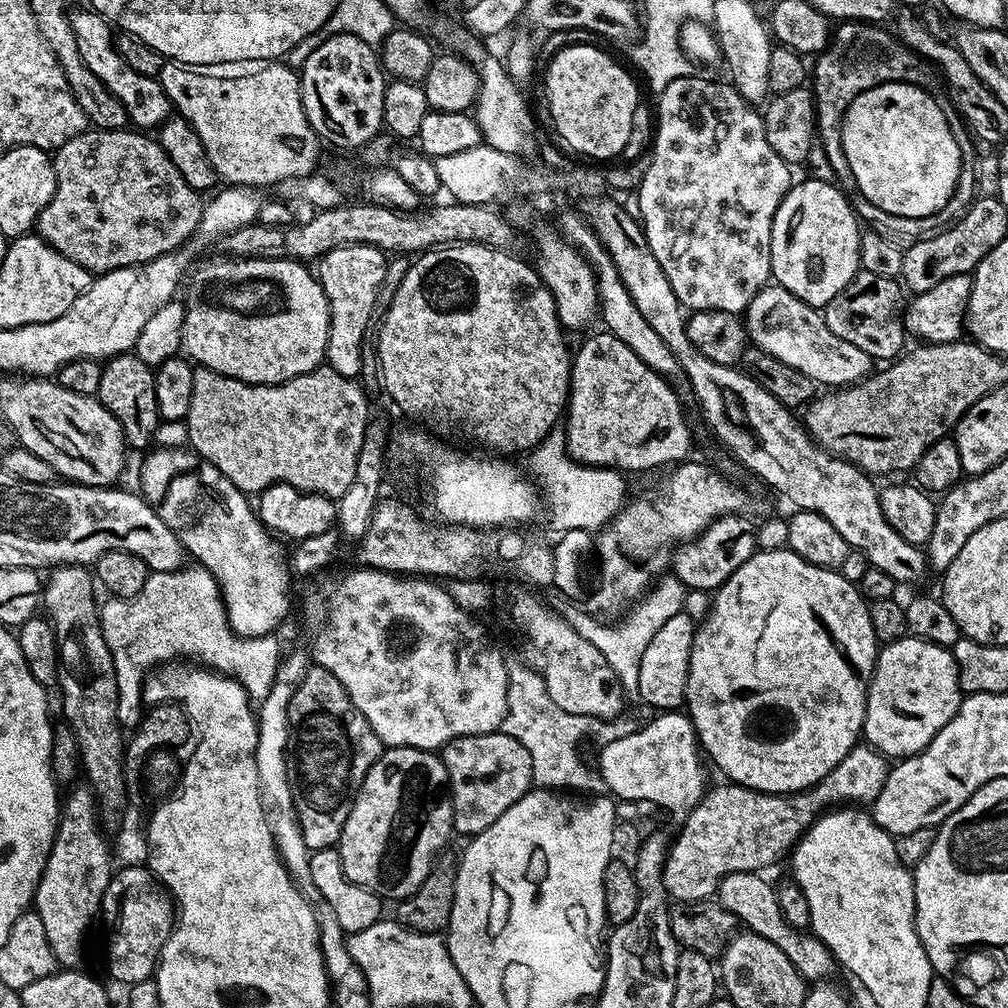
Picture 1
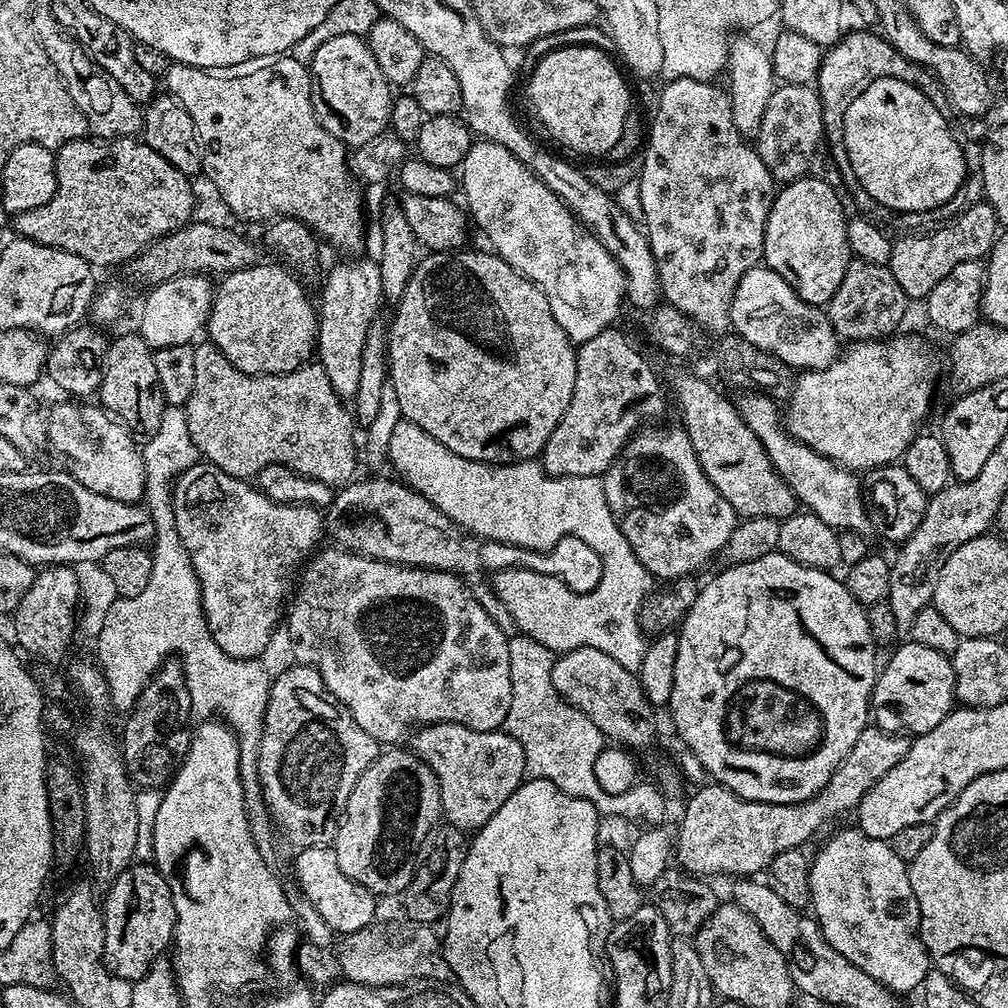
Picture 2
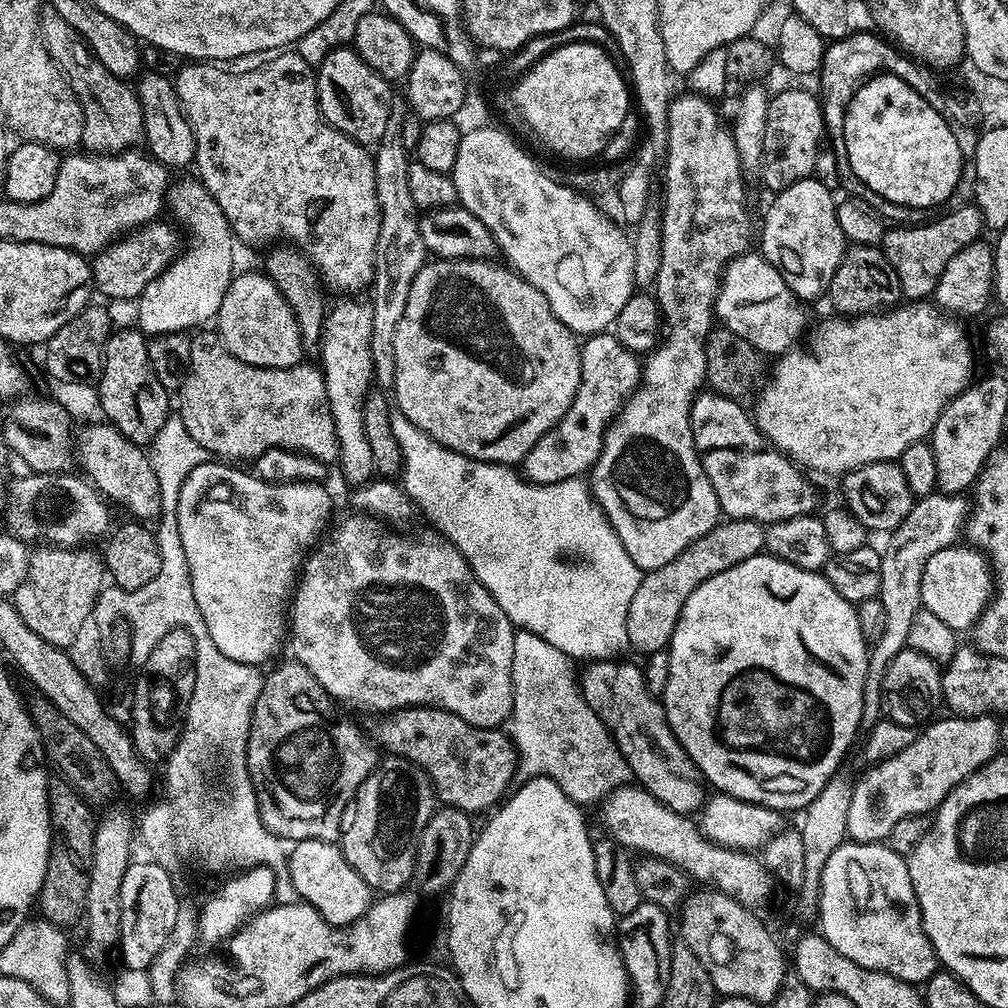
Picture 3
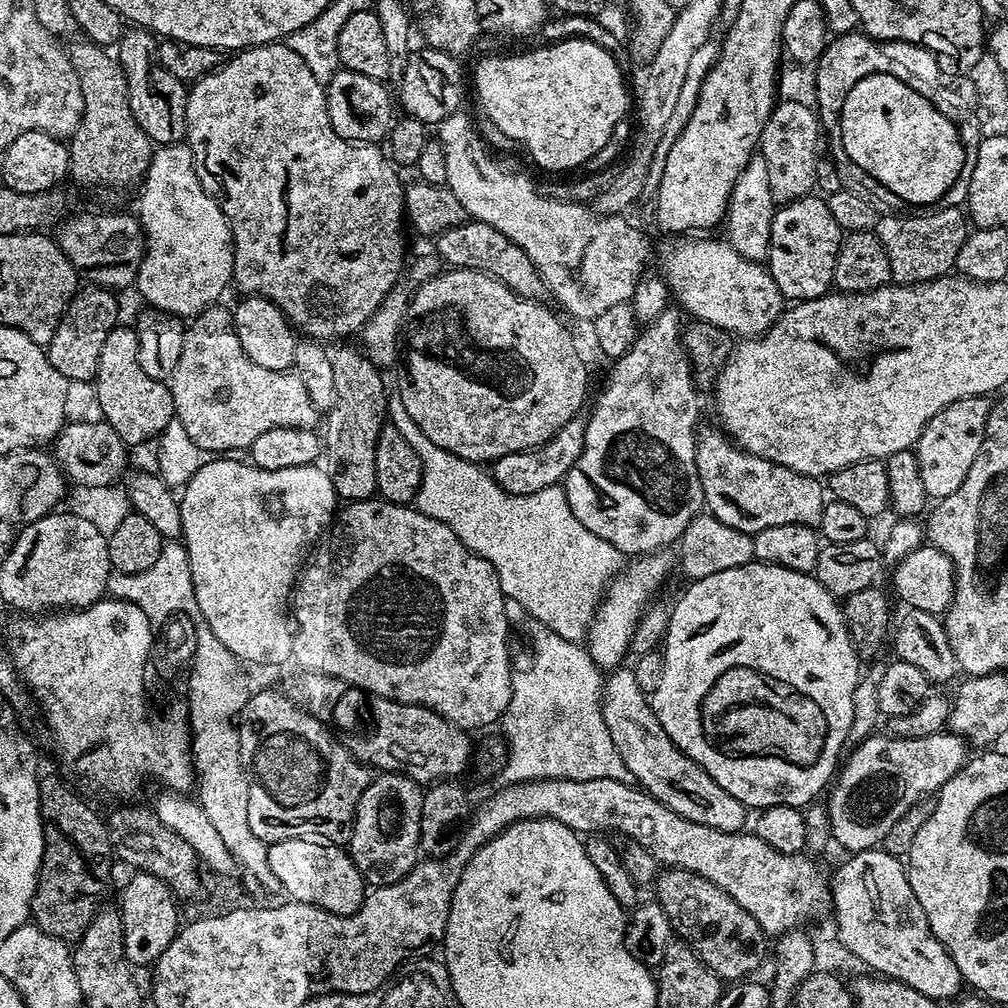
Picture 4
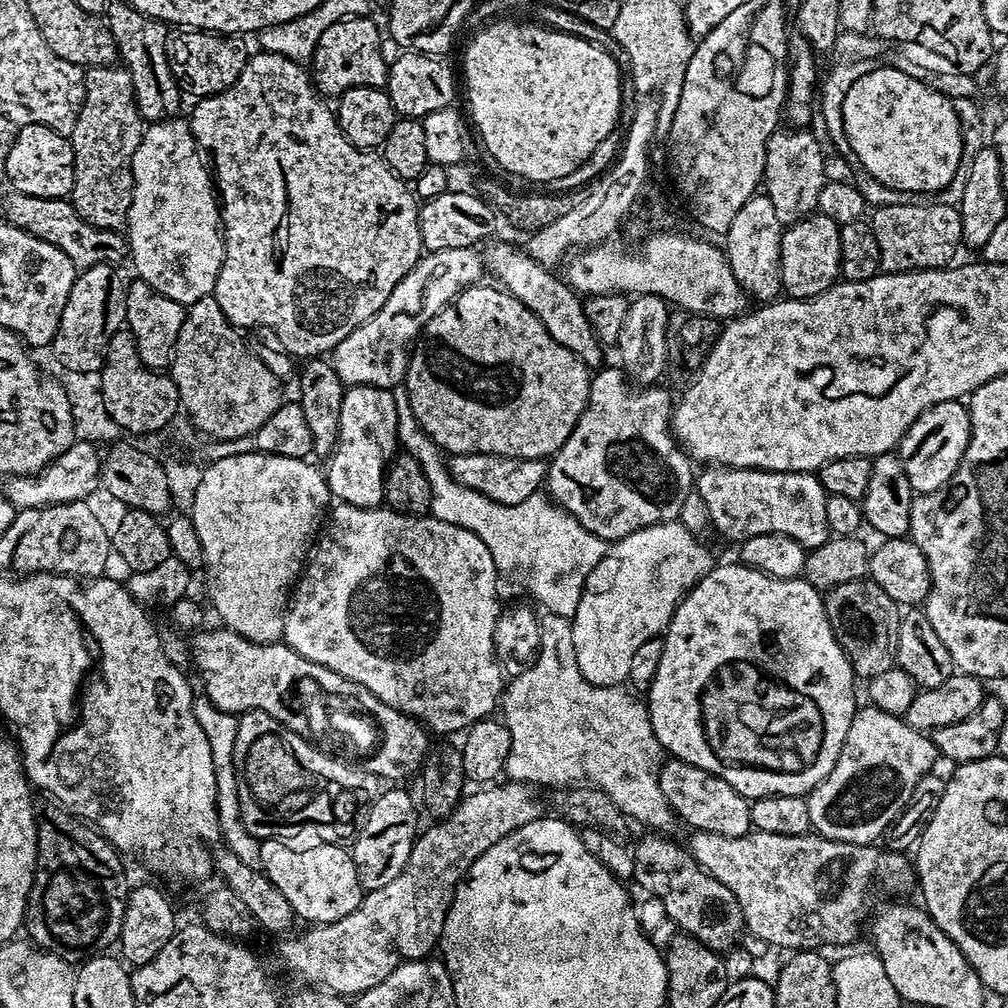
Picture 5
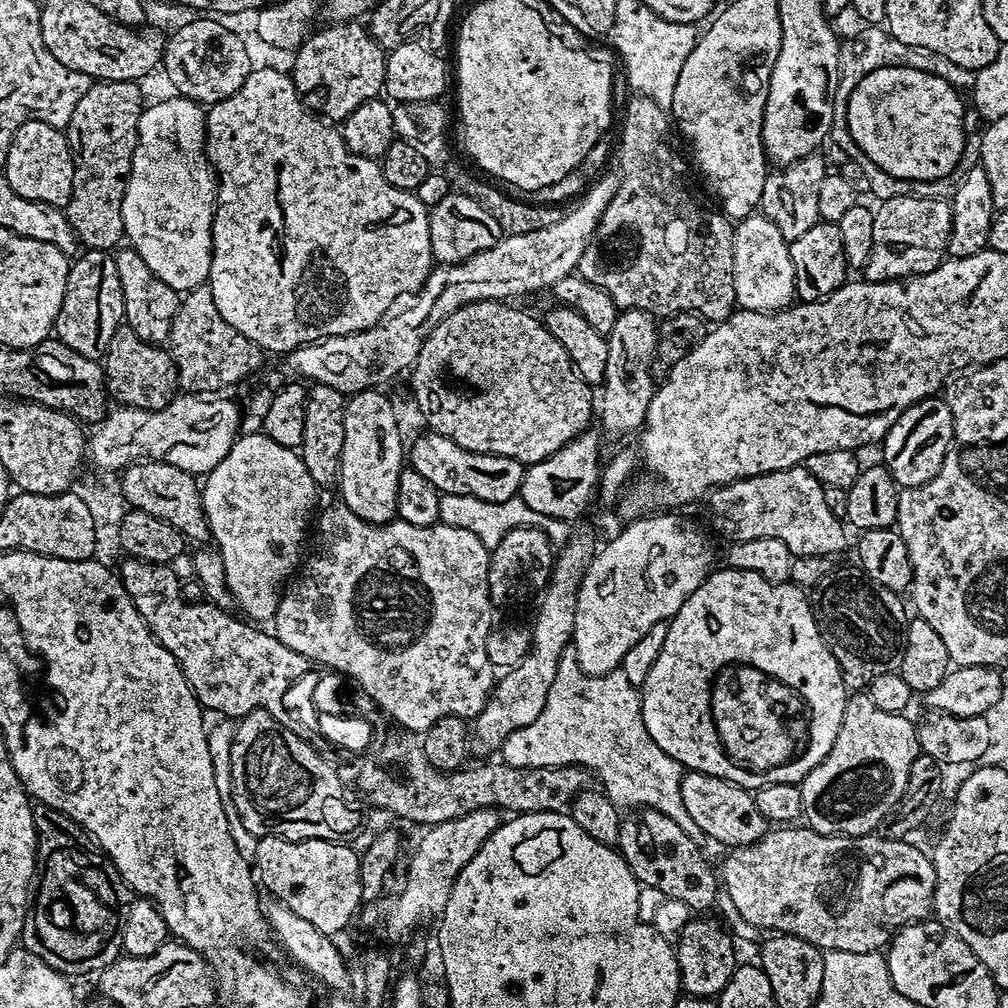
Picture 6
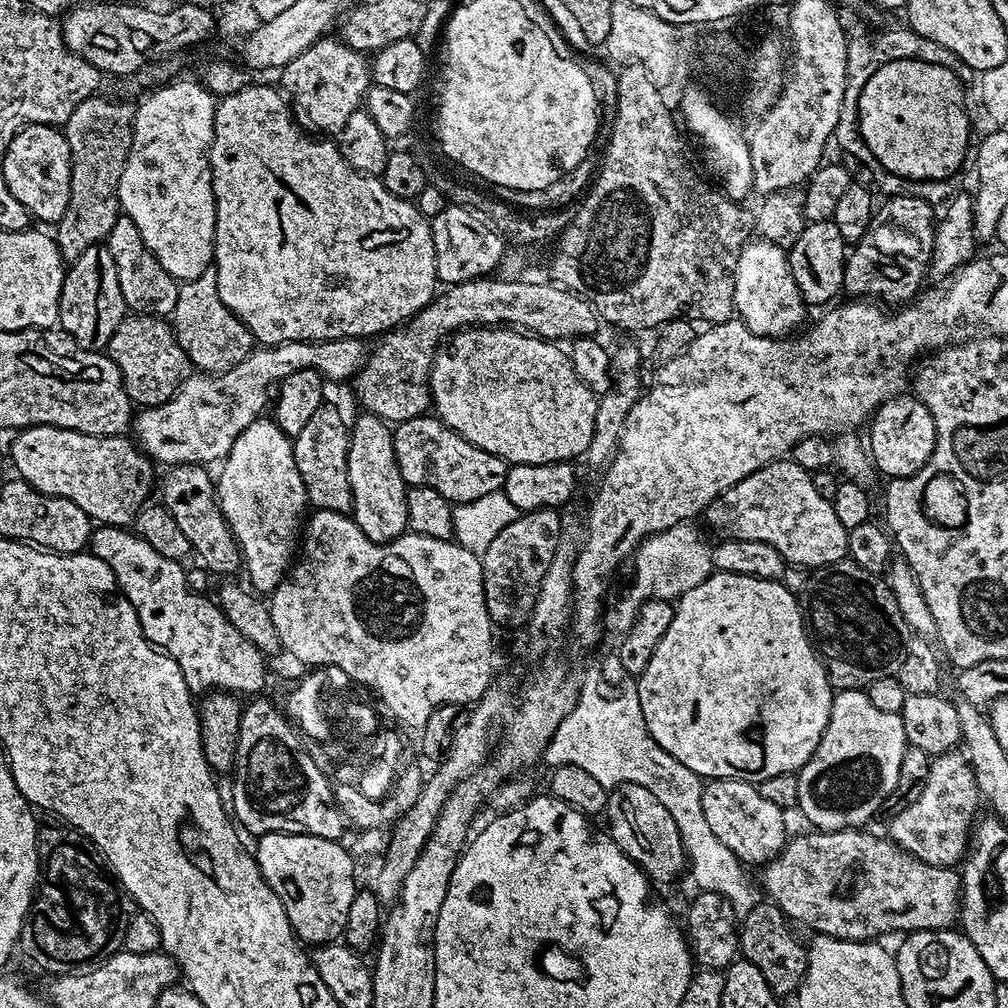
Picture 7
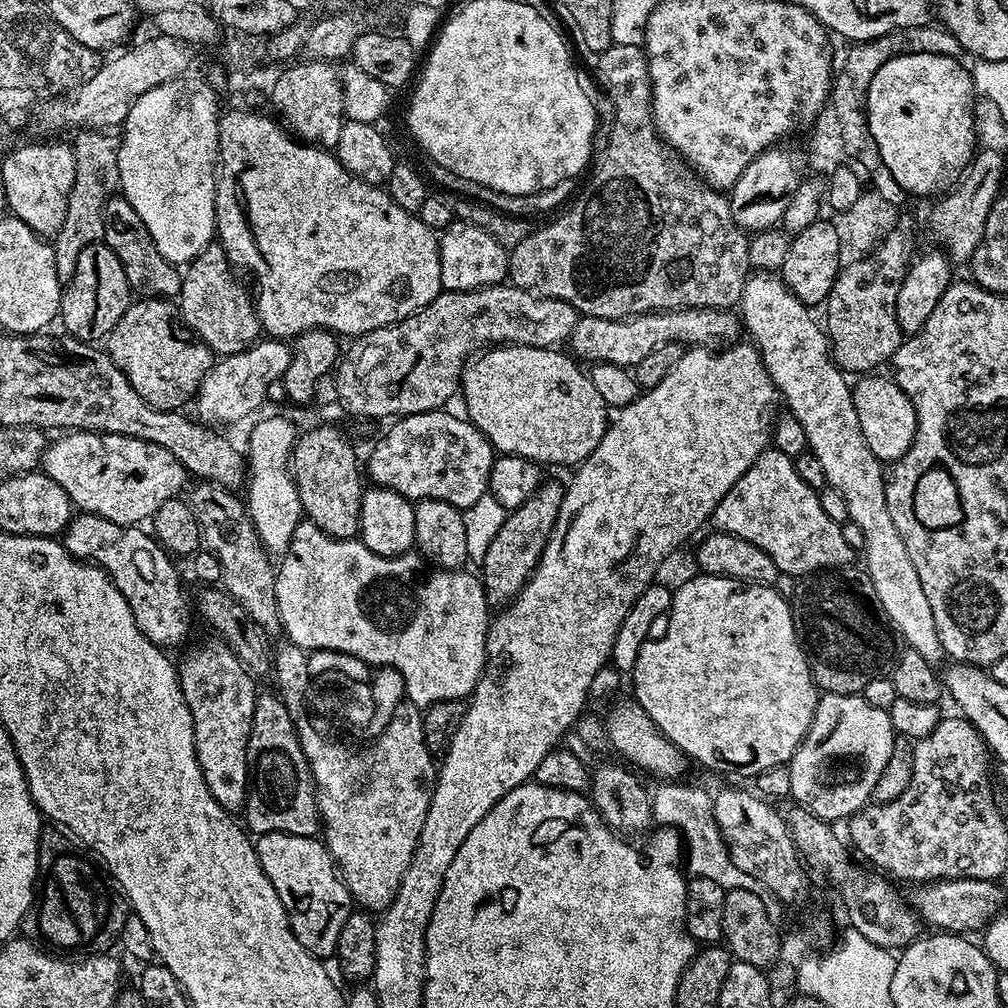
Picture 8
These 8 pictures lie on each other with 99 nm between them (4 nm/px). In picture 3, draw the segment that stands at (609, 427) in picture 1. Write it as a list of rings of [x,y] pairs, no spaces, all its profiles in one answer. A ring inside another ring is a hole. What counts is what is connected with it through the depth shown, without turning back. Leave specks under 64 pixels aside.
[[[605,330],[587,337],[580,350],[580,385],[574,394],[574,402],[570,402],[570,410],[562,414],[559,422],[546,435],[538,438],[530,454],[526,454],[526,458],[522,461],[524,479],[530,484],[553,484],[563,480],[575,480],[591,473],[596,465],[598,454],[604,448],[604,431],[608,429],[612,419],[623,407],[626,397],[630,396],[636,388],[641,371],[642,366],[638,361],[637,353],[621,346],[611,331]]]

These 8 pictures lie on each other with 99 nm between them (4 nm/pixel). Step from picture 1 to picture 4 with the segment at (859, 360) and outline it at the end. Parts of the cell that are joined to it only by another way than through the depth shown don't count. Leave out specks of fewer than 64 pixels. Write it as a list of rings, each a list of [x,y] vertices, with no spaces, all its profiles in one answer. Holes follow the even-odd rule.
[[[690,238],[677,239],[677,244],[672,244],[665,250],[662,275],[675,303],[687,315],[689,312],[689,317],[710,322],[722,330],[731,332],[736,338],[761,336],[770,326],[774,326],[774,322],[780,319],[780,313],[785,311],[786,301],[763,263],[742,258],[738,250],[734,250],[724,238],[720,240],[686,239]]]

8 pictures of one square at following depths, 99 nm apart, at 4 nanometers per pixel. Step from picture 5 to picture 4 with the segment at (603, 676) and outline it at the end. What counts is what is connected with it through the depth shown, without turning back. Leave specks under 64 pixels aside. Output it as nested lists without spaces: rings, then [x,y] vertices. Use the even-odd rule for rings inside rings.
[[[647,553],[633,559],[609,584],[606,595],[596,610],[595,618],[588,628],[586,647],[591,660],[602,670],[614,670],[623,663],[624,652],[631,647],[633,632],[643,613],[651,603],[654,590],[665,580],[670,570],[669,553]]]

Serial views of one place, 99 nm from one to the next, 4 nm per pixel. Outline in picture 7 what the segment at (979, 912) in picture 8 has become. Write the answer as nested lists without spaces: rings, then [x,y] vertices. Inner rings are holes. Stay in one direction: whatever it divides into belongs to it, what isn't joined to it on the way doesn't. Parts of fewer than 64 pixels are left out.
[[[854,828],[841,832],[808,830],[805,836],[796,836],[793,840],[791,837],[780,853],[763,865],[762,888],[767,899],[789,921],[805,924],[813,928],[813,933],[843,940],[875,941],[884,938],[880,936],[887,932],[907,934],[931,928],[951,929],[957,923],[960,911],[960,872],[956,868],[930,866],[899,848],[890,838],[868,831]]]

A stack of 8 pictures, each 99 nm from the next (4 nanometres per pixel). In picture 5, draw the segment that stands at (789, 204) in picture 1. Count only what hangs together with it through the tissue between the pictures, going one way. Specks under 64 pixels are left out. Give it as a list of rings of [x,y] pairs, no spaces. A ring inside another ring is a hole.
[[[813,214],[787,225],[780,233],[780,283],[794,300],[809,300],[841,279],[840,225],[834,218]]]

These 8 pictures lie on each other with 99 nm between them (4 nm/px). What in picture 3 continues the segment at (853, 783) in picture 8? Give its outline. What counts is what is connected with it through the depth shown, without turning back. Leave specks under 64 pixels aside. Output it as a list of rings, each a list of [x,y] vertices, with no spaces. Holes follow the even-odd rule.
[[[974,716],[971,718],[948,718],[937,724],[929,723],[906,750],[894,754],[868,766],[865,772],[859,773],[854,786],[854,798],[850,798],[850,814],[846,814],[848,840],[858,844],[875,844],[887,841],[890,830],[902,822],[902,818],[931,813],[939,808],[940,803],[950,795],[967,776],[974,774],[993,756],[997,755],[1000,744],[1000,728],[991,716]]]

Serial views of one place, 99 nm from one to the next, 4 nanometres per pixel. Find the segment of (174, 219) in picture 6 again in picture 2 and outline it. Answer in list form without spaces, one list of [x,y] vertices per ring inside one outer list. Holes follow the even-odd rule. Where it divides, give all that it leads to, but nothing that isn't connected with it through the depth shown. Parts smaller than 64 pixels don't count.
[[[189,274],[186,276],[175,276],[172,280],[167,280],[155,285],[152,292],[144,300],[144,305],[140,308],[140,328],[138,334],[145,340],[153,350],[165,348],[166,346],[178,346],[179,344],[192,344],[197,339],[196,335],[201,335],[202,329],[207,325],[208,315],[212,309],[212,298],[214,295],[214,284],[207,275]]]

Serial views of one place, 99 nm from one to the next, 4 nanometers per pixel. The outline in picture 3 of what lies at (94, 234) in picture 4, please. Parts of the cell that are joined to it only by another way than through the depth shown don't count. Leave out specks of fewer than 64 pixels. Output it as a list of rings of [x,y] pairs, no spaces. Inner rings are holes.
[[[160,223],[142,224],[131,229],[95,253],[90,264],[91,283],[94,288],[96,284],[97,290],[112,300],[135,301],[139,298],[146,290],[146,286],[150,286],[150,282],[154,282],[154,278],[158,278],[158,274],[162,274],[178,255],[177,229],[171,223],[168,223],[169,225]]]

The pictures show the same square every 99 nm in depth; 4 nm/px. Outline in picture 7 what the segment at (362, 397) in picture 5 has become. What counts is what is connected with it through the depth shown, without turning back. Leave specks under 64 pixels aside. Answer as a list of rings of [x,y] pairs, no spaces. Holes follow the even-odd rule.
[[[360,414],[350,424],[348,437],[348,473],[352,491],[350,513],[357,526],[379,544],[390,544],[409,531],[406,498],[409,485],[404,483],[394,454],[394,432],[382,418]]]

